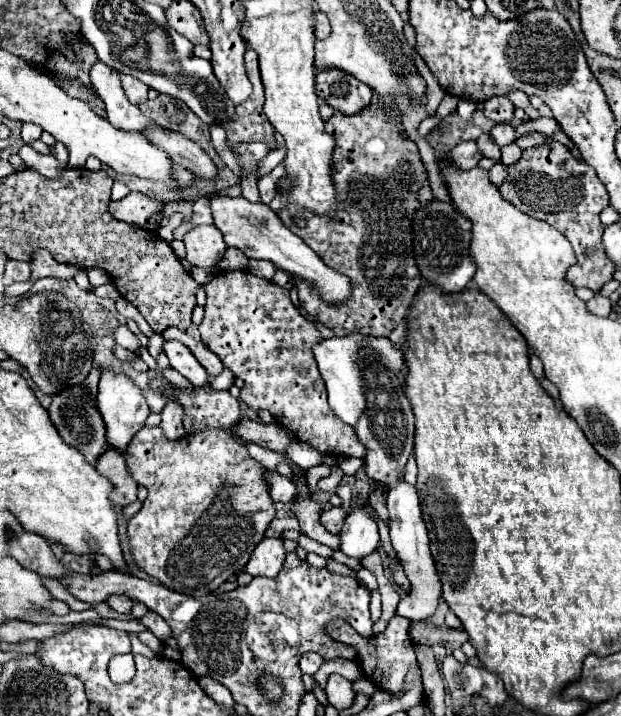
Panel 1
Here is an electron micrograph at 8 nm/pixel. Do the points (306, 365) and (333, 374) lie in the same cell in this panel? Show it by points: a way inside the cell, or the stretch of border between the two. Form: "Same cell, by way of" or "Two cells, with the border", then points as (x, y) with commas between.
Two cells, with the border (323, 339), (313, 347), (313, 353), (327, 388), (328, 404), (331, 411), (334, 411), (334, 414), (339, 419), (342, 419), (348, 426), (351, 426)

